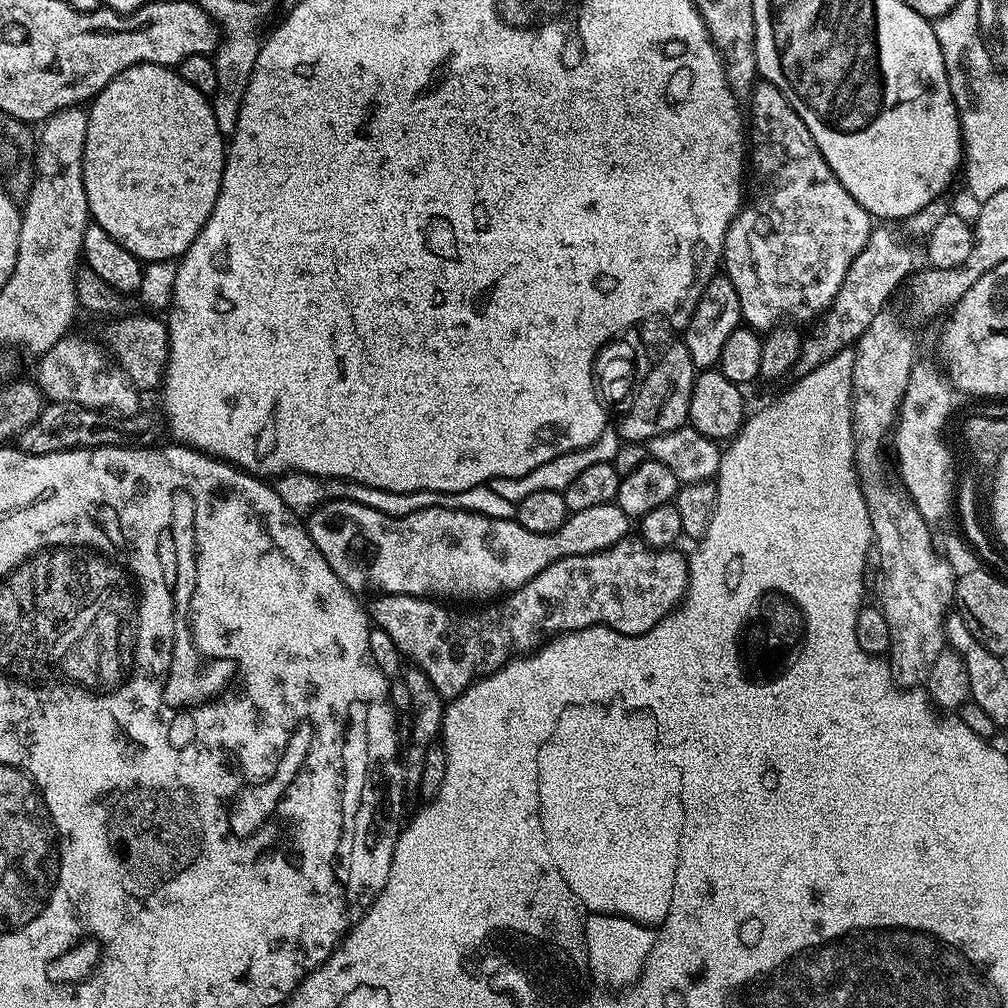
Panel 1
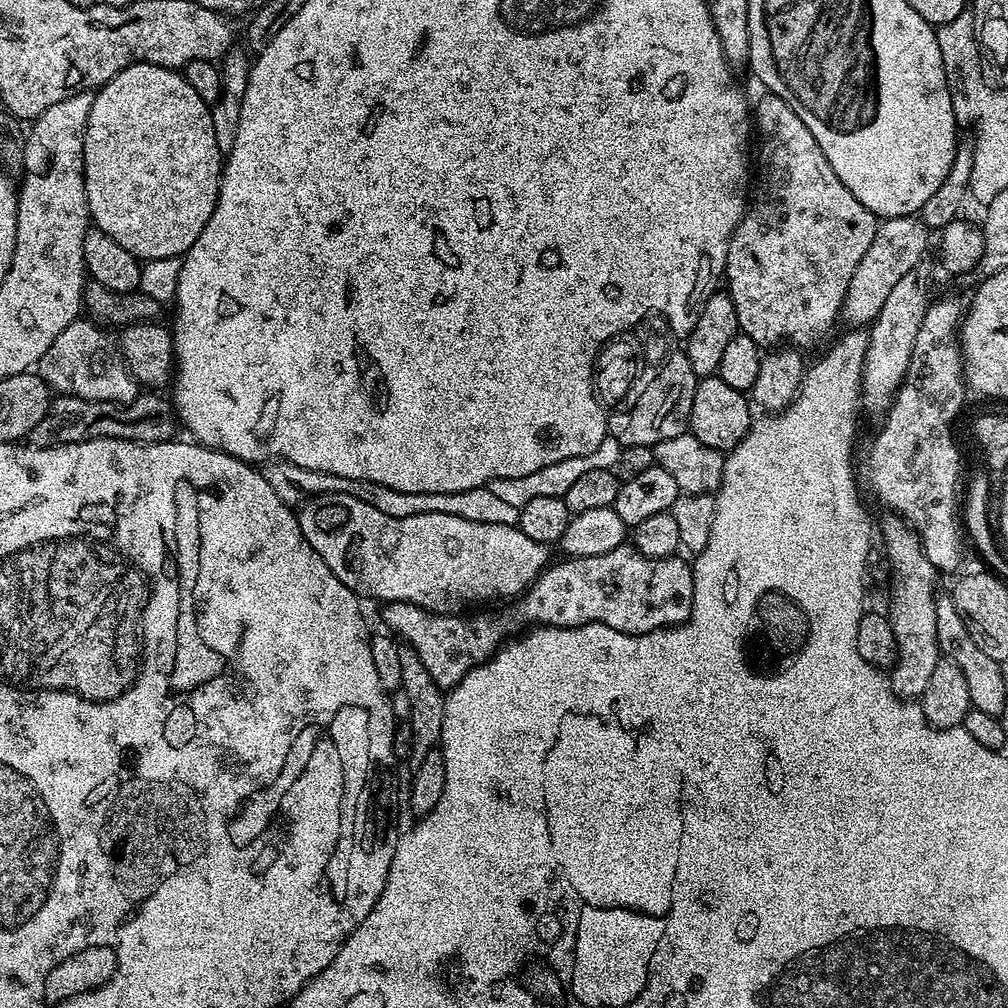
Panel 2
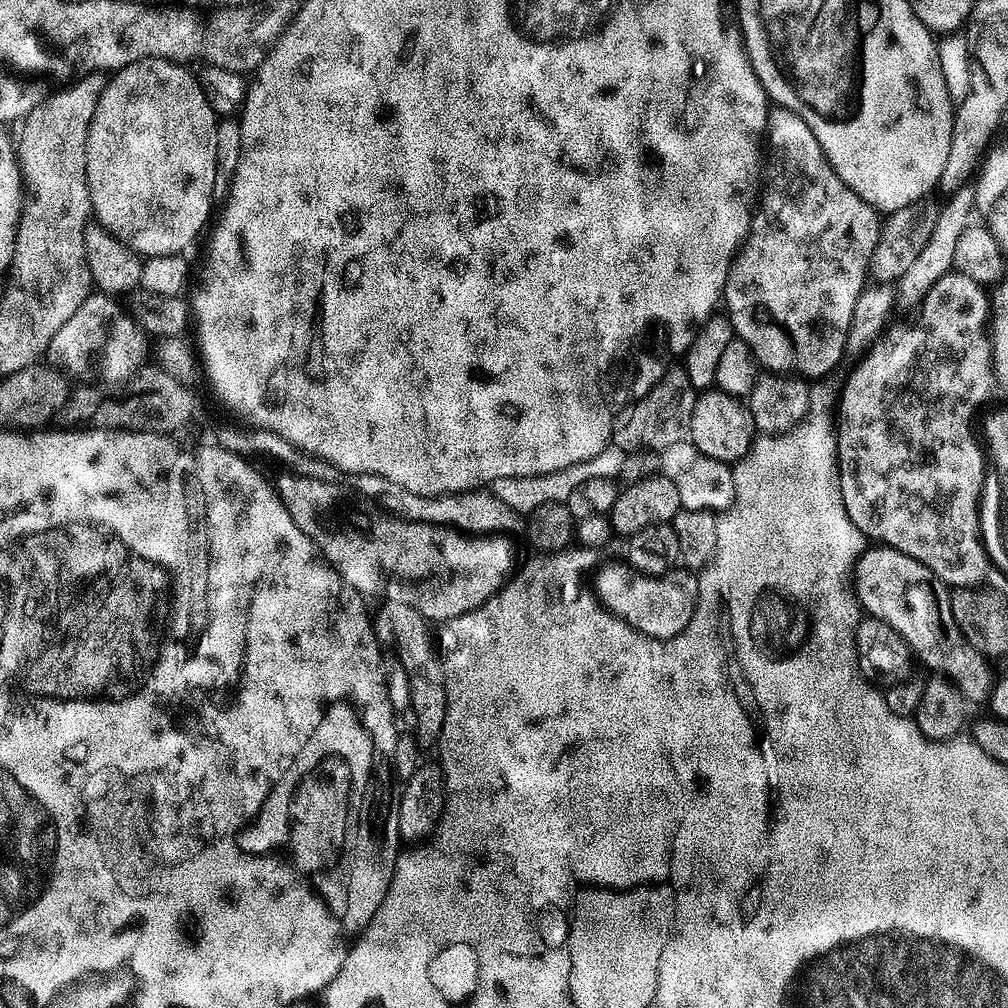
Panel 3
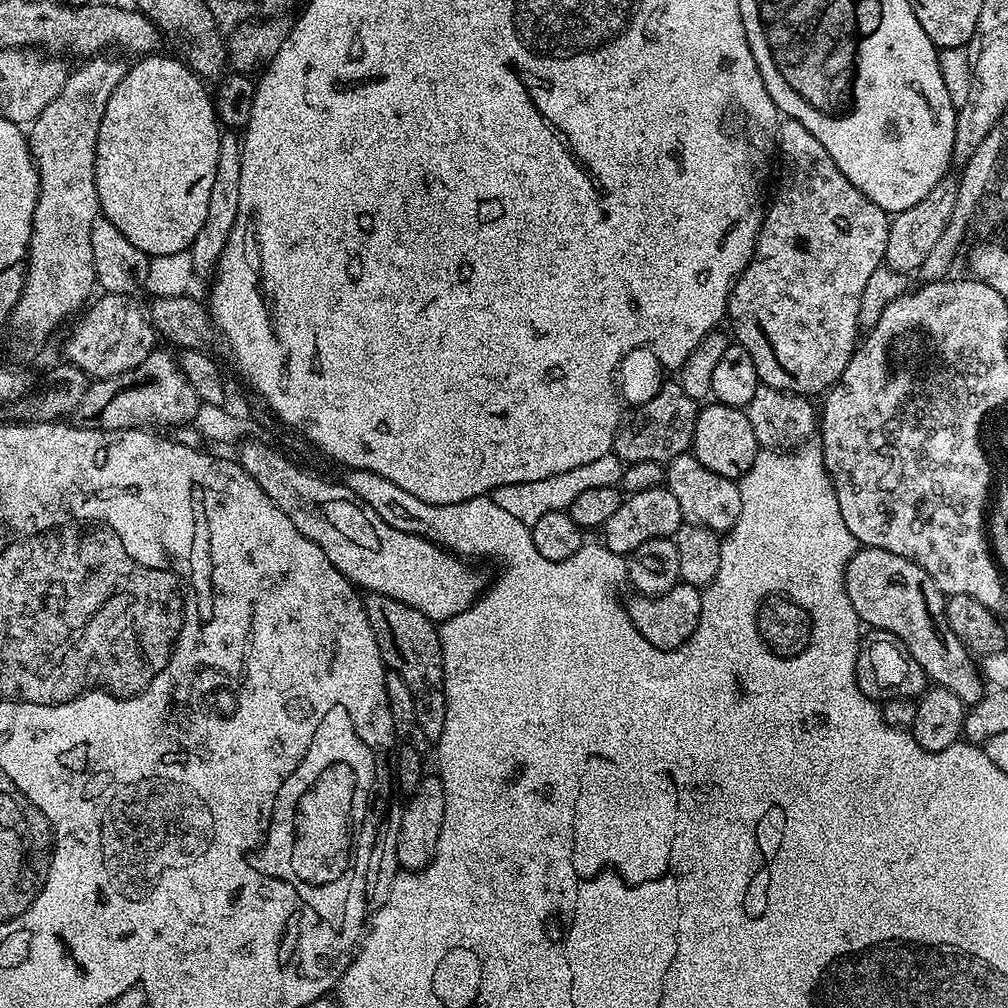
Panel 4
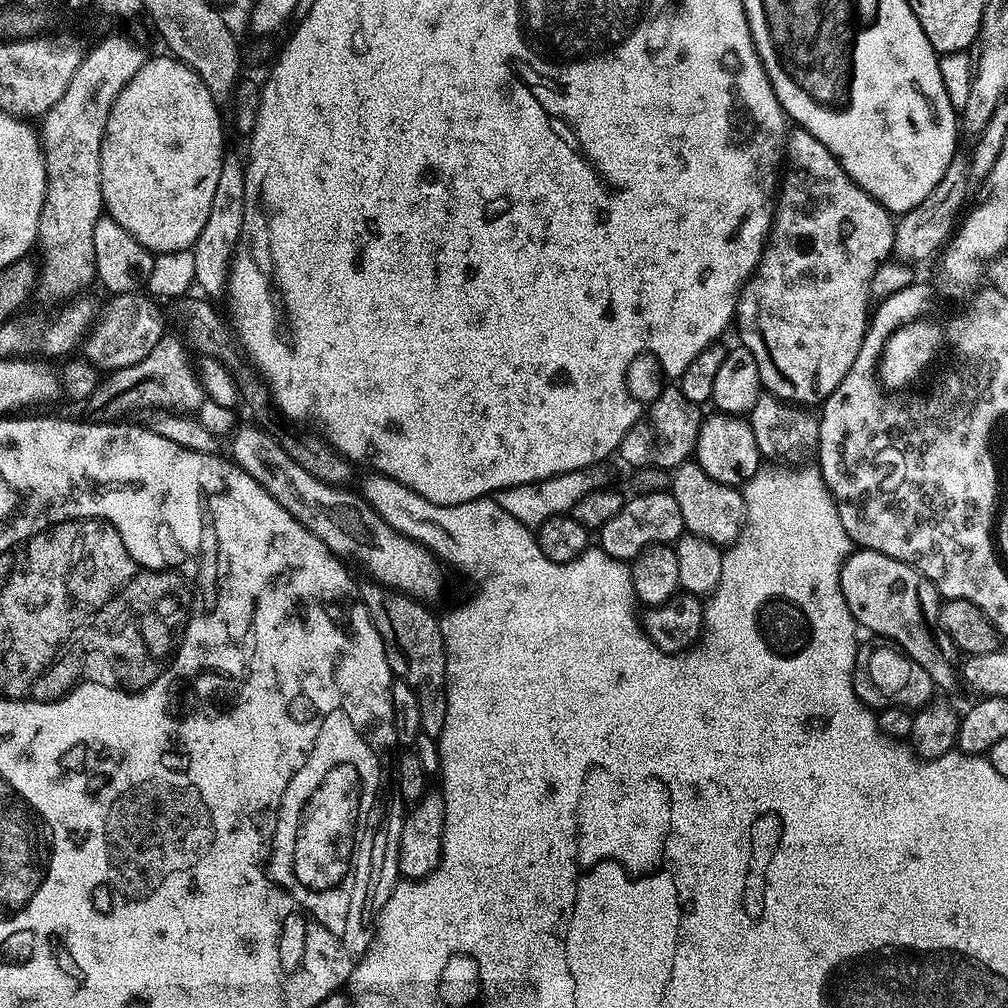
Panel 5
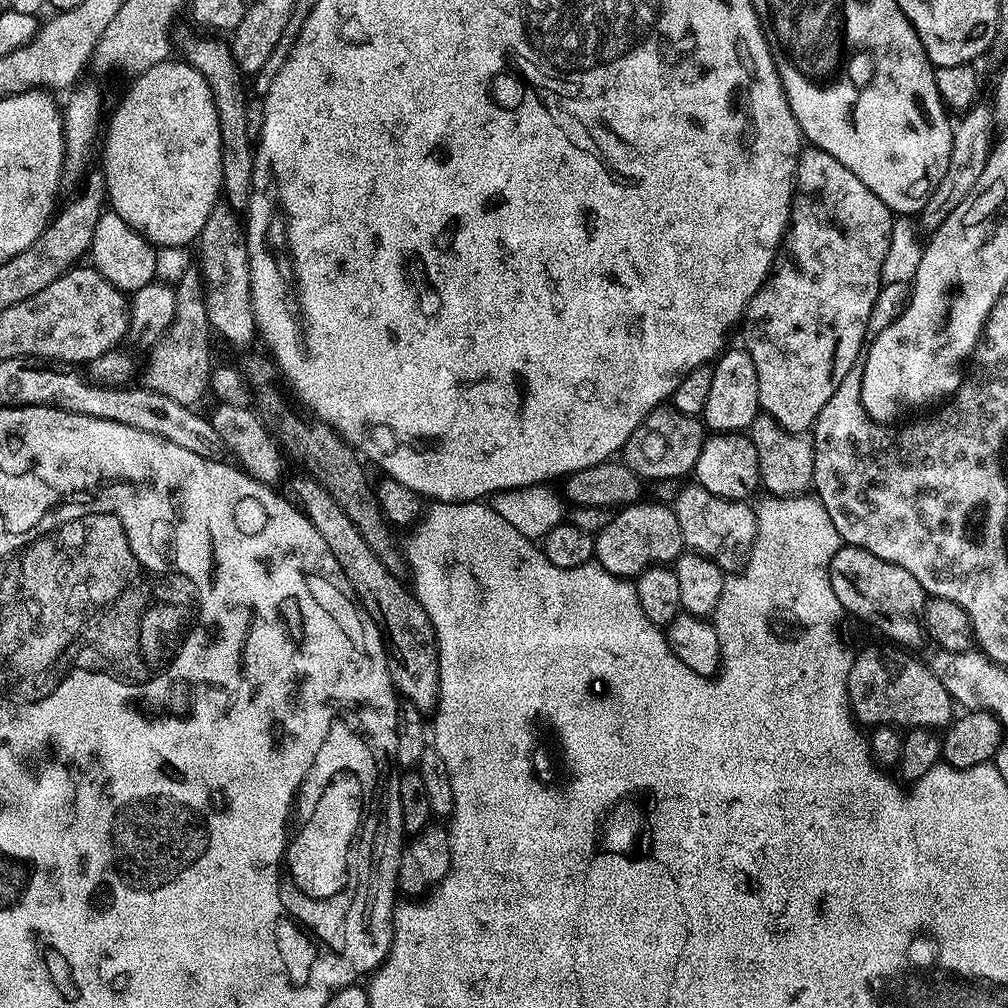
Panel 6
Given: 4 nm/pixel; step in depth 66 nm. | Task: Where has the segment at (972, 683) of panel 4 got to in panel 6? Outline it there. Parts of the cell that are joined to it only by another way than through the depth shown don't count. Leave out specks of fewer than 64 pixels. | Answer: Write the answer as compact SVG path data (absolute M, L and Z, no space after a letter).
M842 546L834 554L828 573L830 574L830 586L834 586L834 594L849 617L857 616L858 619L873 624L882 635L889 636L889 638L884 638L891 641L893 645L903 646L908 650L923 646L924 640L926 641L924 606L930 597L918 582L918 578L914 578L914 574L910 574L910 570L902 570L902 566L894 566L861 548Z

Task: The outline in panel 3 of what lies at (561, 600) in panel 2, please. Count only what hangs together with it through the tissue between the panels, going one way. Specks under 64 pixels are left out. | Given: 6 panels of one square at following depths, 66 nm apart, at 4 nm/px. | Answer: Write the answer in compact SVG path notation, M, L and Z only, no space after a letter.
M627 562L621 564L601 563L595 569L595 599L623 624L629 624L635 632L653 636L659 640L674 638L694 618L698 602L697 573L676 566L660 576L650 576L633 568Z

